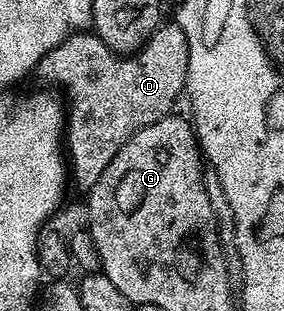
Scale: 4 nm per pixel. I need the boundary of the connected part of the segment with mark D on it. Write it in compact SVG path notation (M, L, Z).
M175 23L158 25L144 47L132 55L118 55L111 51L92 31L73 33L67 39L63 39L59 47L43 55L35 70L36 76L39 75L43 80L58 85L53 87L60 90L67 102L63 145L67 150L67 168L74 186L77 184L81 191L88 191L97 182L99 175L103 175L107 163L111 163L111 159L119 155L123 143L127 143L127 139L135 135L135 131L143 131L143 127L151 127L151 123L174 112L173 104L180 97L182 100L185 93L188 62L187 35L183 35L183 31Z

